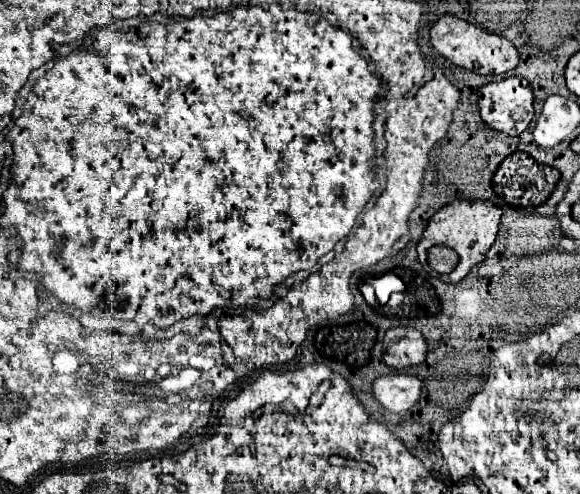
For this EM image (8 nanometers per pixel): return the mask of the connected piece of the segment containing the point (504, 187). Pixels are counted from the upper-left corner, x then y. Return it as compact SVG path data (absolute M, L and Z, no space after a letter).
M514 152L514 154L506 156L504 162L498 166L498 170L494 172L492 188L494 188L494 194L502 202L510 204L512 208L530 208L530 206L538 206L542 200L546 200L552 194L558 178L560 178L560 172L556 168L538 164L526 152Z

